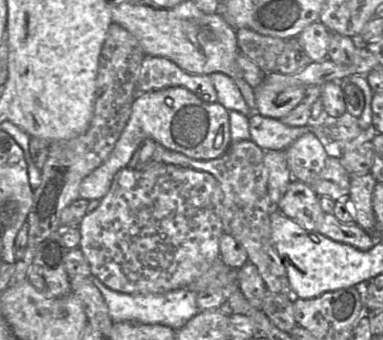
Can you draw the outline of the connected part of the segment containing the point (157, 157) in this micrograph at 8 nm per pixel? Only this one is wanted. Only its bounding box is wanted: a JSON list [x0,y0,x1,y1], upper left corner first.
[137,139,292,295]

